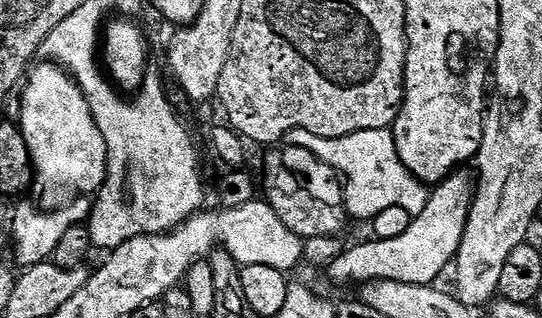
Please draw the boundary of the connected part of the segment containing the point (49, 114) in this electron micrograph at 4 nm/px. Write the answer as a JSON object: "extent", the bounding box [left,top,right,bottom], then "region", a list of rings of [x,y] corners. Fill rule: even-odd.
{"extent":[18,61,108,205],"region":[[[52,61],[44,62],[48,63],[35,68],[36,75],[34,71],[27,76],[22,89],[25,95],[18,122],[30,149],[34,191],[36,189],[40,194],[39,202],[44,205],[63,205],[73,199],[95,196],[108,176],[108,164],[104,161],[92,163],[94,124],[88,108],[90,99],[83,95],[76,80],[63,66]]]}

